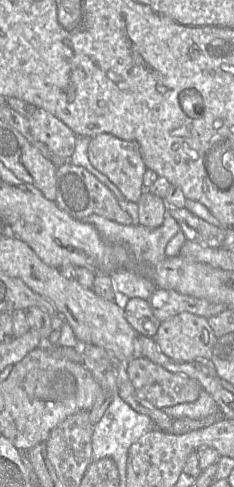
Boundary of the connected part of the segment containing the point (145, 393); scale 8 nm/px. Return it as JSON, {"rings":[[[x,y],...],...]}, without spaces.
{"rings":[[[142,355],[133,357],[125,366],[138,397],[159,409],[194,402],[202,391],[196,380],[170,372]]]}

